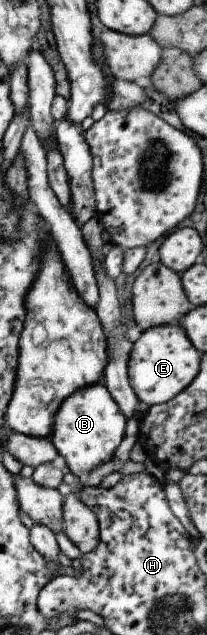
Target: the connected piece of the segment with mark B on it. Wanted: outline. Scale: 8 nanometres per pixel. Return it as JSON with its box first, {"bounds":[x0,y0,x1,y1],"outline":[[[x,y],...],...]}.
{"bounds":[52,382,128,477],"outline":[[[105,382],[89,385],[88,388],[73,393],[60,406],[56,418],[52,440],[72,474],[77,477],[83,472],[91,473],[93,469],[115,457],[128,428],[128,418]]]}

